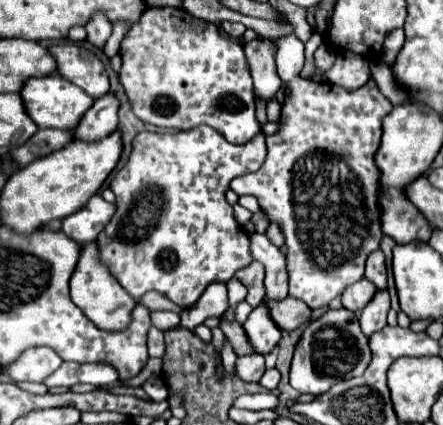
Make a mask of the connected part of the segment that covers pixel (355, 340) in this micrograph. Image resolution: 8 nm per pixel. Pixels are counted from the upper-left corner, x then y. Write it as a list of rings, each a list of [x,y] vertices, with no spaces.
[[[328,309],[322,317],[310,321],[302,331],[292,359],[290,385],[298,393],[320,395],[342,379],[362,375],[370,361],[372,355],[368,347],[368,337],[362,335],[358,317],[348,309]]]

